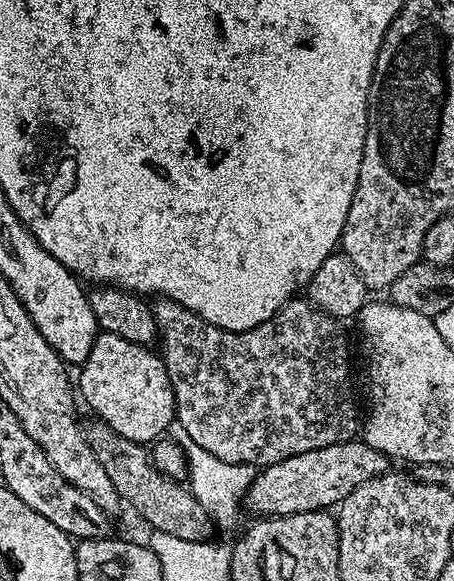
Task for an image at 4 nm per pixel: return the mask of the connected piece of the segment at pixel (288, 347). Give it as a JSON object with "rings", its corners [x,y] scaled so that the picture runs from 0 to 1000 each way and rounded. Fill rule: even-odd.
{"rings":[[[348,513],[341,518],[335,523],[339,558],[348,563],[352,592],[357,585],[357,601],[352,601],[357,623],[366,630],[366,642],[383,673],[388,730],[390,735],[396,733],[410,742],[407,749],[423,761],[432,761],[432,768],[458,775],[458,781],[467,781],[504,799],[584,802],[608,795],[626,795],[634,788],[661,781],[678,781],[678,775],[705,775],[714,768],[744,764],[744,750],[753,750],[753,744],[762,744],[762,709],[771,709],[771,695],[762,695],[762,688],[753,688],[753,668],[736,668],[736,661],[753,661],[753,647],[762,647],[762,639],[775,633],[775,606],[771,599],[753,606],[753,587],[764,583],[767,578],[753,568],[756,559],[736,546],[694,530],[681,515],[641,513],[608,542],[573,554],[573,561],[548,565],[535,571],[504,571],[458,556],[449,547],[441,547],[434,537],[396,527],[385,516]],[[692,654],[700,654],[700,661],[709,661],[709,654],[718,654],[718,661],[727,661],[727,668],[736,668],[736,675],[727,675],[727,688],[709,688],[709,668],[700,668],[700,682],[692,682]]]}

